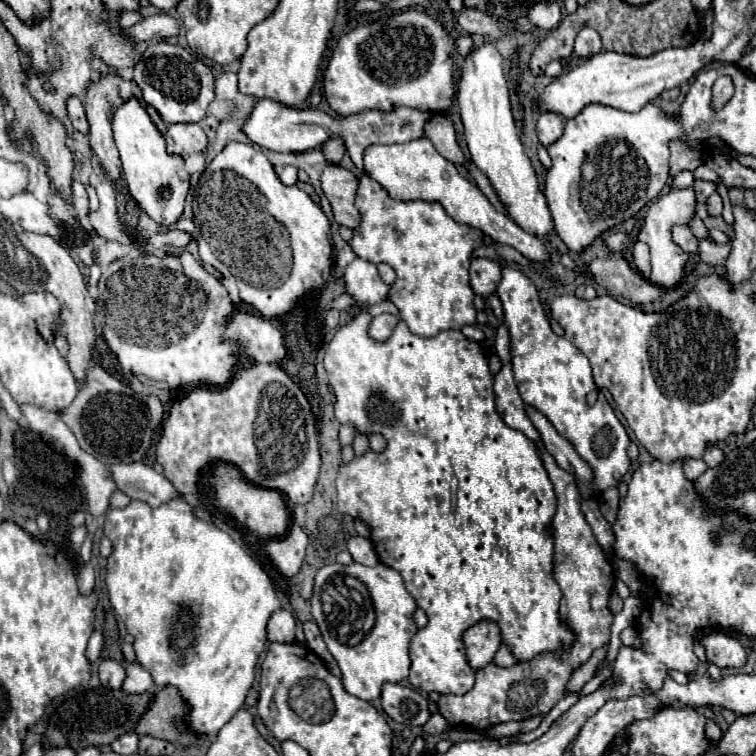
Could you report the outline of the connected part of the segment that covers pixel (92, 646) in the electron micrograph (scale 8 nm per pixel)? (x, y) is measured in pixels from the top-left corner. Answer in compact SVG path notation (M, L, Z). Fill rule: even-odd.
M97 630L97 632L93 632L93 636L89 638L89 646L87 646L87 660L89 660L91 664L99 660L101 648L103 648L103 632Z

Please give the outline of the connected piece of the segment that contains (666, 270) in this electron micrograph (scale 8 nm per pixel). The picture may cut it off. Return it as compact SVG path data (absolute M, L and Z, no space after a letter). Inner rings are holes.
M669 188L669 192L661 194L649 208L645 216L645 226L639 232L639 240L647 242L651 248L651 282L663 288L675 286L683 278L683 266L689 258L673 240L671 240L671 226L673 224L687 224L687 220L695 212L695 192L693 188Z

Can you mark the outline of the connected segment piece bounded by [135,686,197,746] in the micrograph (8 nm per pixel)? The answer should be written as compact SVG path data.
M165 686L155 692L155 700L151 700L151 708L147 708L143 720L139 720L139 724L135 726L135 732L139 736L149 734L171 744L191 746L197 738L187 730L183 722L185 710L187 706L179 690L173 686Z

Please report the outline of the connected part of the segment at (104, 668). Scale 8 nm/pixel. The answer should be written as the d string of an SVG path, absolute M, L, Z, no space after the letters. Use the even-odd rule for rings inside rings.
M101 660L99 668L97 668L97 674L99 674L101 684L105 688L113 688L113 690L119 690L121 682L125 680L123 664L117 662L117 660Z

